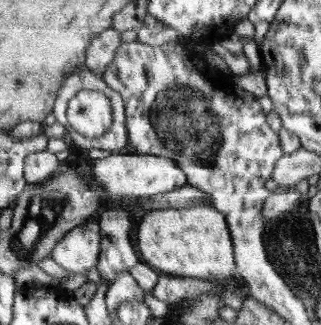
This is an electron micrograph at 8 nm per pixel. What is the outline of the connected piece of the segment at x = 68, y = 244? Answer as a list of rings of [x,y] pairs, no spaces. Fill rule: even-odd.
[[[91,222],[68,231],[68,235],[56,243],[50,256],[71,275],[84,275],[88,269],[98,267],[102,251],[102,227],[99,222]]]

